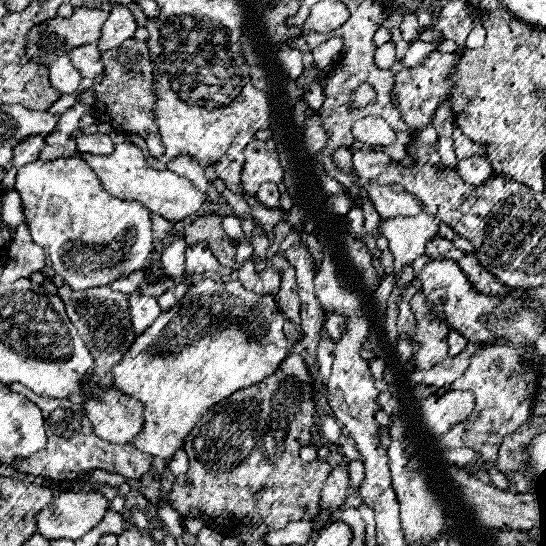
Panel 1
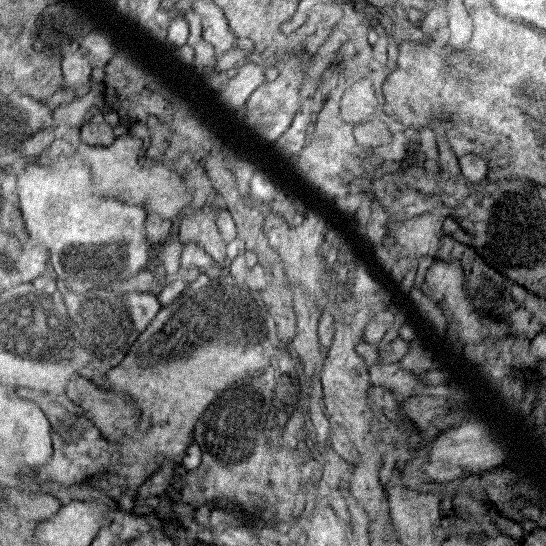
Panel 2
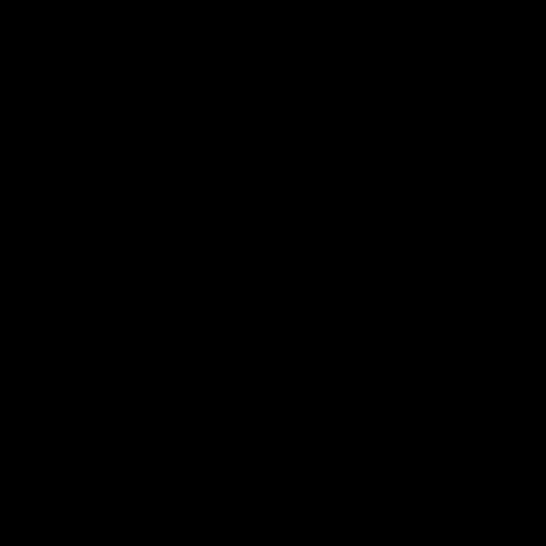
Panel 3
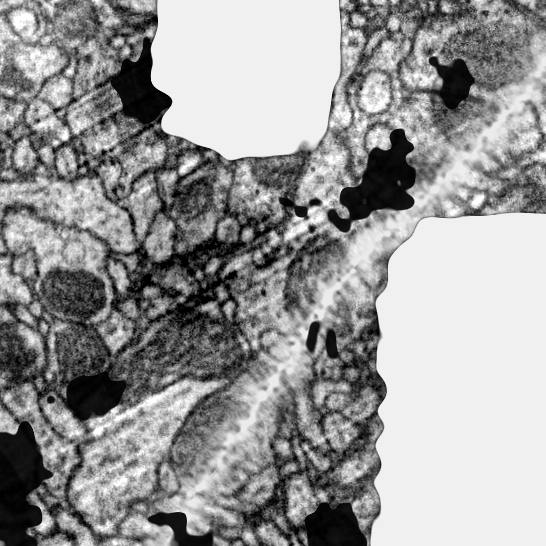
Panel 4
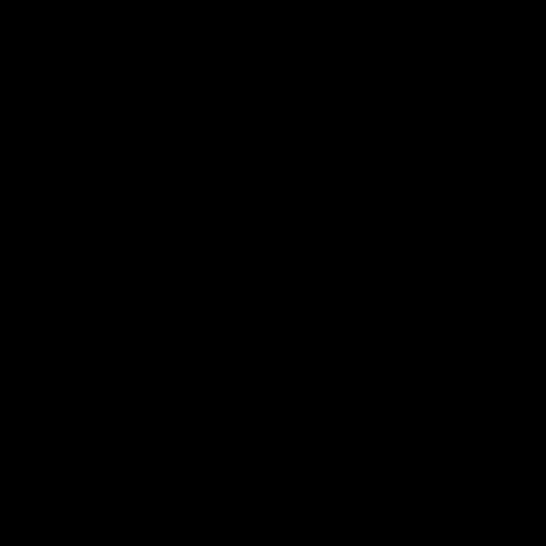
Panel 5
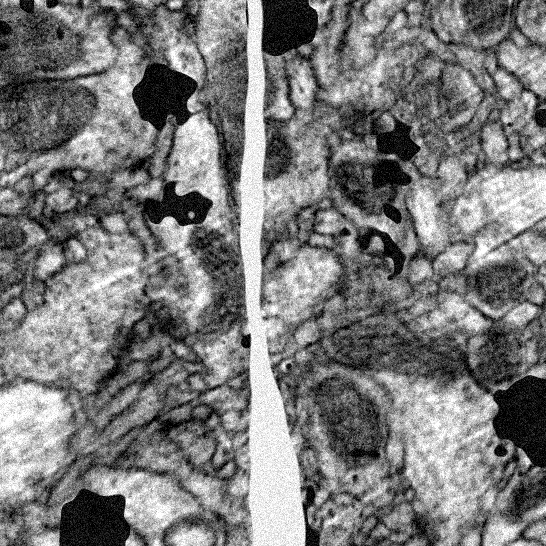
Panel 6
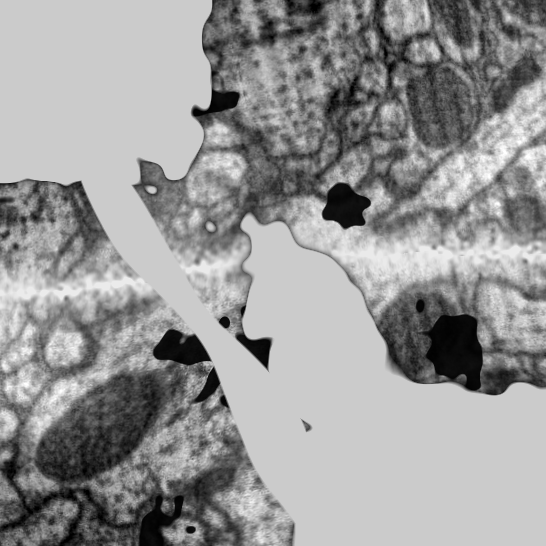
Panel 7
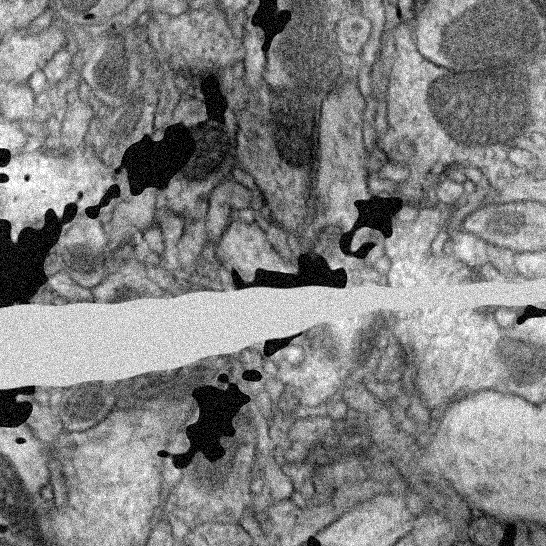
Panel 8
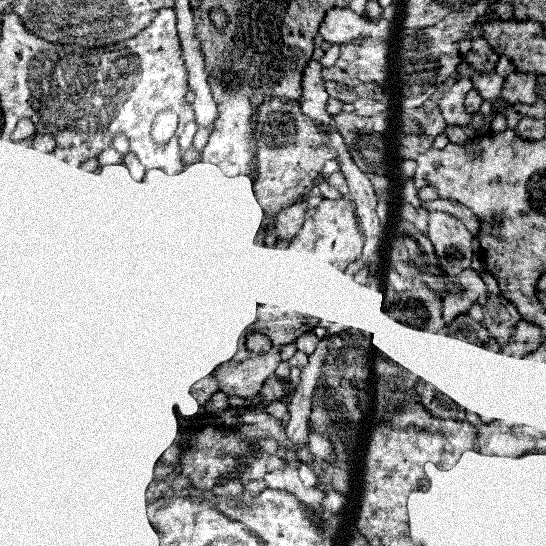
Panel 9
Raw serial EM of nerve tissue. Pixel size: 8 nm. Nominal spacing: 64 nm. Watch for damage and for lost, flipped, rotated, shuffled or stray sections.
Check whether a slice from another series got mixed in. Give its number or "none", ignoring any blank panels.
7

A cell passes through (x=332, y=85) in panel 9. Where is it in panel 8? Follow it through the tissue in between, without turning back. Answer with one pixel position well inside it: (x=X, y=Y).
(x=274, y=141)

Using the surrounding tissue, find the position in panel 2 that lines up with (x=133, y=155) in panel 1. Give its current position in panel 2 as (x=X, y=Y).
(x=134, y=146)

